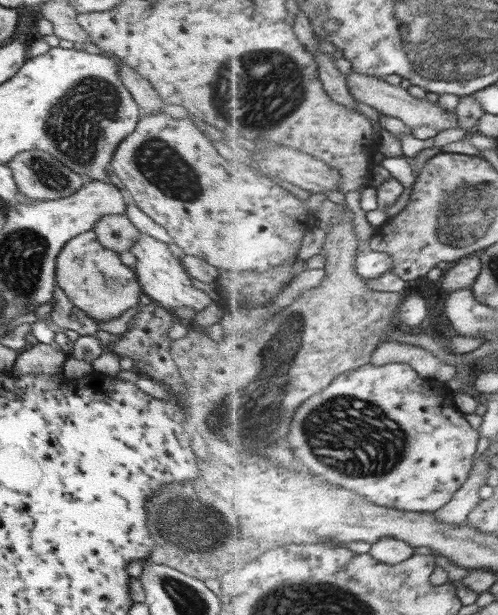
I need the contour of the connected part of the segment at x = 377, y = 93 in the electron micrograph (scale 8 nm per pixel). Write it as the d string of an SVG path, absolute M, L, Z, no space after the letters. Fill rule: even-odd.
M355 71L349 76L348 83L352 93L360 102L369 104L383 115L400 118L411 129L427 125L436 126L437 128L441 127L446 131L461 126L458 111L444 109L442 106L439 106L438 101L433 102L426 98L416 98L408 89L403 88L400 84L389 84L389 82L385 81L385 78L382 79L371 75L357 73Z

